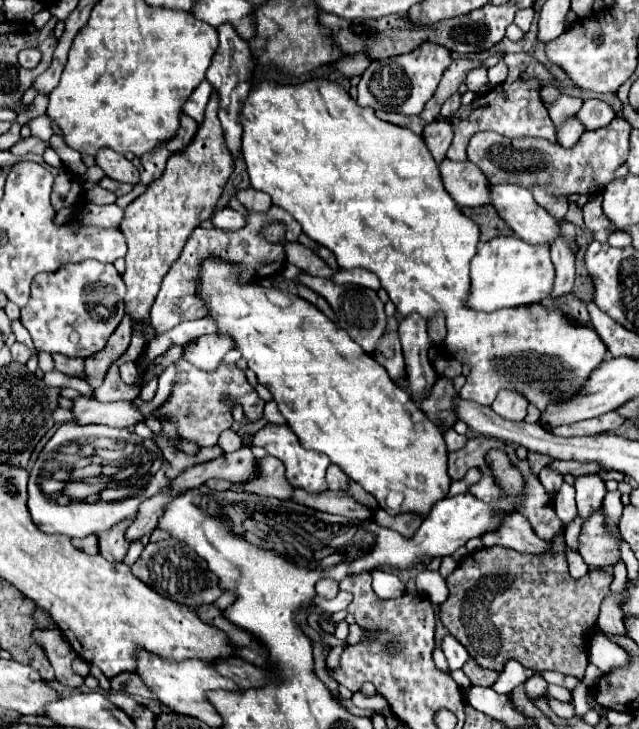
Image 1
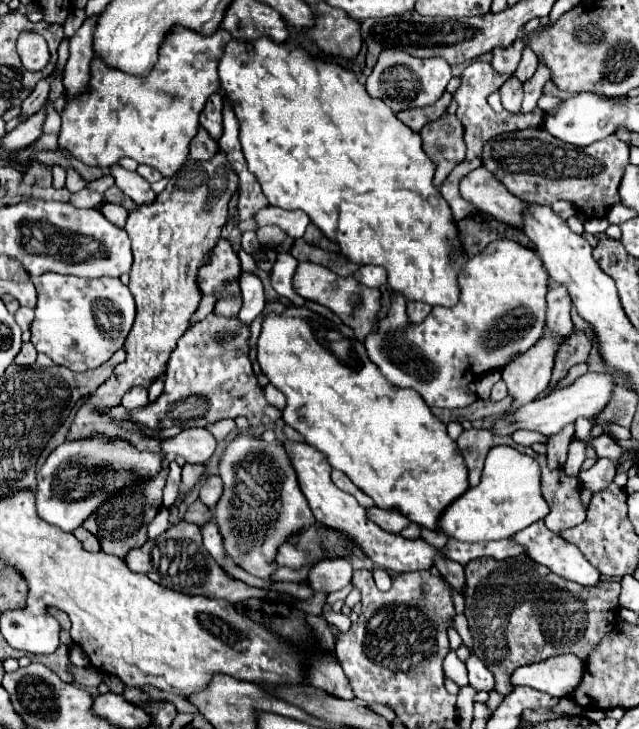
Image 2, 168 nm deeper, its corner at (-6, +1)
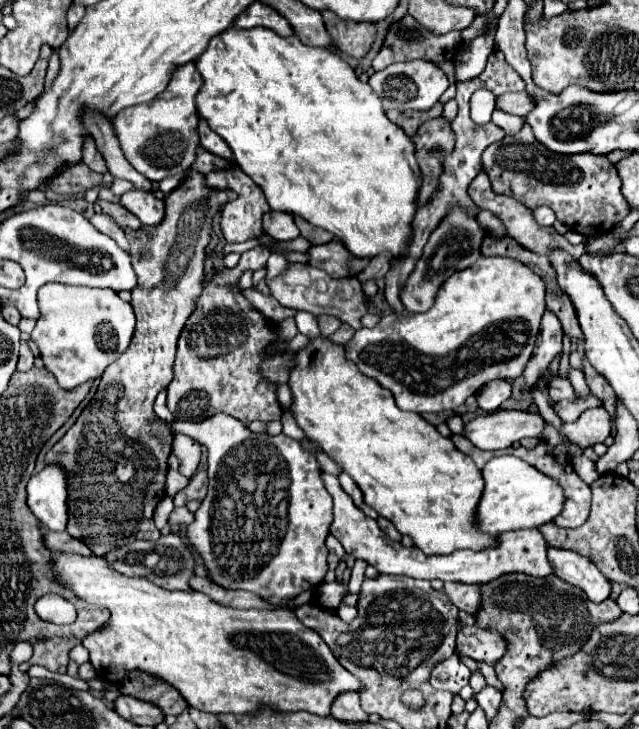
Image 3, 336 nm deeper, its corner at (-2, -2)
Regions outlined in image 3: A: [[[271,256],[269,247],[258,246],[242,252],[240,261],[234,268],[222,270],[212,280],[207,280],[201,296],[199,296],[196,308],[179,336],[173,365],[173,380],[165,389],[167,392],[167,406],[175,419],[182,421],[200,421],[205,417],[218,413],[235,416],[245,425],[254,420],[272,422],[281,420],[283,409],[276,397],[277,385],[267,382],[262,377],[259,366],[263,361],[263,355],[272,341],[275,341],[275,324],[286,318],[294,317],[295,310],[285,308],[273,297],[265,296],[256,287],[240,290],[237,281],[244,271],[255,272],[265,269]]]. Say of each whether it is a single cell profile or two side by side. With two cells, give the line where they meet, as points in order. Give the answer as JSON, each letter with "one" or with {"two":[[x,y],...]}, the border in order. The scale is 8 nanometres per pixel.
{"A":{"two":[[241,290],[240,294],[250,306],[274,324]]}}

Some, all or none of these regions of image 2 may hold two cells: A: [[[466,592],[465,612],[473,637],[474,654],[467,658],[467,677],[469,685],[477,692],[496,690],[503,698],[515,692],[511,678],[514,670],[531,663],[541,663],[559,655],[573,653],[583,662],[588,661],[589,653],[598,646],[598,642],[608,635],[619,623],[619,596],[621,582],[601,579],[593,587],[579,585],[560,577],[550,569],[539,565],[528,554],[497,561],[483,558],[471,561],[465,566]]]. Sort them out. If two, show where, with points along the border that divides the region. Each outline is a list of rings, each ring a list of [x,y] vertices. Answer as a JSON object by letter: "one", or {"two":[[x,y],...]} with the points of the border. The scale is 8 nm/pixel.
{"A":{"two":[[475,653],[477,658],[493,676],[495,689]]}}

